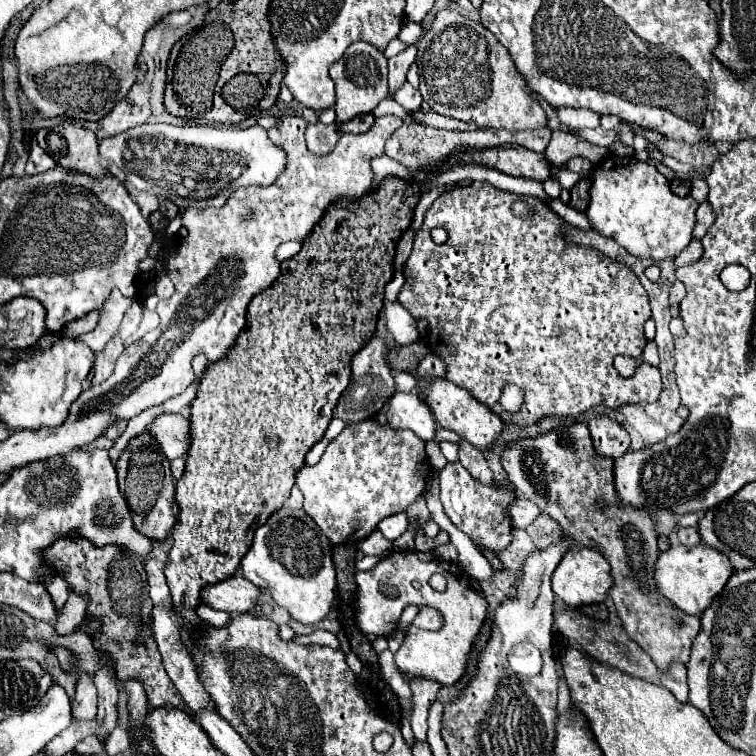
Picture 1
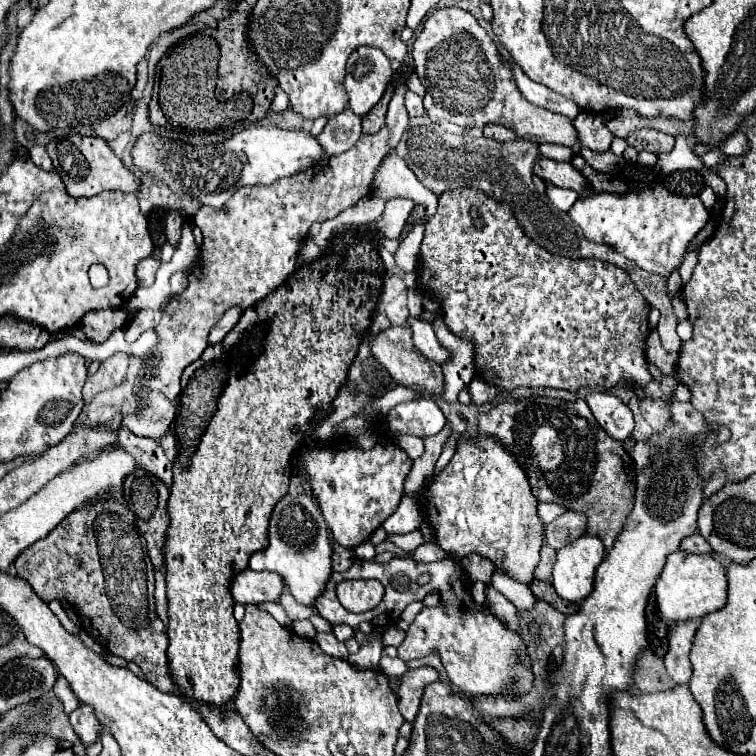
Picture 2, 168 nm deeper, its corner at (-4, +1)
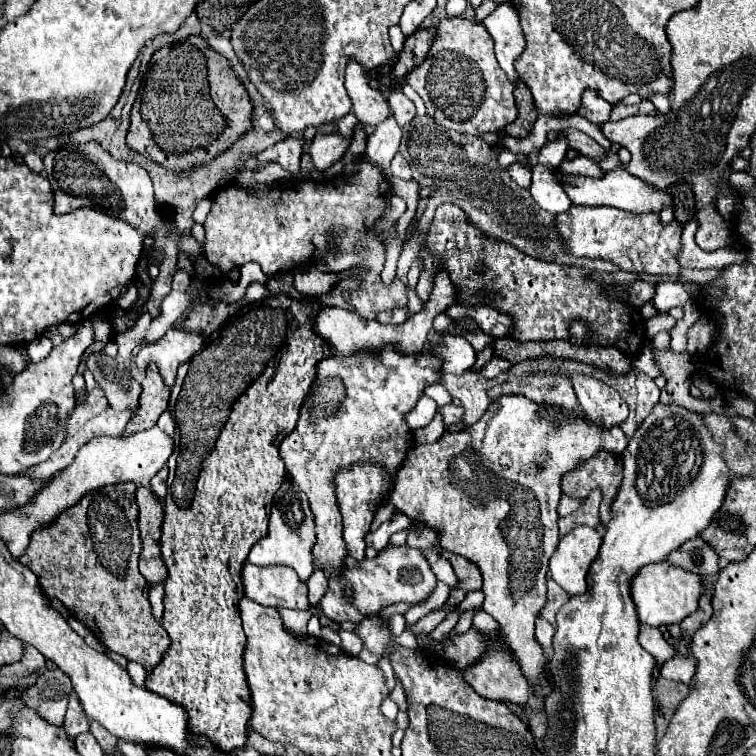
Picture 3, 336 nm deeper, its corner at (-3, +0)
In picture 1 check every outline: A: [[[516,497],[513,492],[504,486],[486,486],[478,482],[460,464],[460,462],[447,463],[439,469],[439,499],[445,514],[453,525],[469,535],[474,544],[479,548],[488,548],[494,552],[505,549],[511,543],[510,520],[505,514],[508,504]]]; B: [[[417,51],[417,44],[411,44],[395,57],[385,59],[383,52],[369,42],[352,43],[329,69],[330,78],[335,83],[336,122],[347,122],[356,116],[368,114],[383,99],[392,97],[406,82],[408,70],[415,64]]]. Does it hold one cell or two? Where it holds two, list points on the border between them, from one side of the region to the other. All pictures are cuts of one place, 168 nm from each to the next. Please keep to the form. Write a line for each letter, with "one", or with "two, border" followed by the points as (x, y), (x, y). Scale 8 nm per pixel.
A: one
B: two, border (387, 59), (387, 82), (388, 94), (390, 96)

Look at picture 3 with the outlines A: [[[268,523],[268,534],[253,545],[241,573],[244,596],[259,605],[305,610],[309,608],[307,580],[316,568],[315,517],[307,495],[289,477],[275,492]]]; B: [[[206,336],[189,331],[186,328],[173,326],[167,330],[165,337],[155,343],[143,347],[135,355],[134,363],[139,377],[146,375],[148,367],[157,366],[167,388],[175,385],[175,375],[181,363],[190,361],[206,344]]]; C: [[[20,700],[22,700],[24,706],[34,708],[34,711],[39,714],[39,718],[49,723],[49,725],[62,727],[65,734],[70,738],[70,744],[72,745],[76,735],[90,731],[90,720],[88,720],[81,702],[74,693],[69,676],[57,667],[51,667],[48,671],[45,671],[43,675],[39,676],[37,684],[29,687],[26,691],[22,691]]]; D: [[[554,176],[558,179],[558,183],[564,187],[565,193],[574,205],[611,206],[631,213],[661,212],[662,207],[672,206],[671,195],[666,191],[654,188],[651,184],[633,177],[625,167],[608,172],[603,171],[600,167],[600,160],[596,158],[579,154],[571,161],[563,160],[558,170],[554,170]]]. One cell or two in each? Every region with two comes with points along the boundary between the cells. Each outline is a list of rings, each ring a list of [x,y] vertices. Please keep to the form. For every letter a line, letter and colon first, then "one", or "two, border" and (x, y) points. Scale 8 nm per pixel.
A: two, border (247, 561), (259, 566), (289, 566), (305, 582)
B: one
C: two, border (73, 691), (67, 699), (63, 715), (63, 727)
D: two, border (558, 170), (593, 177), (599, 177), (606, 173)

